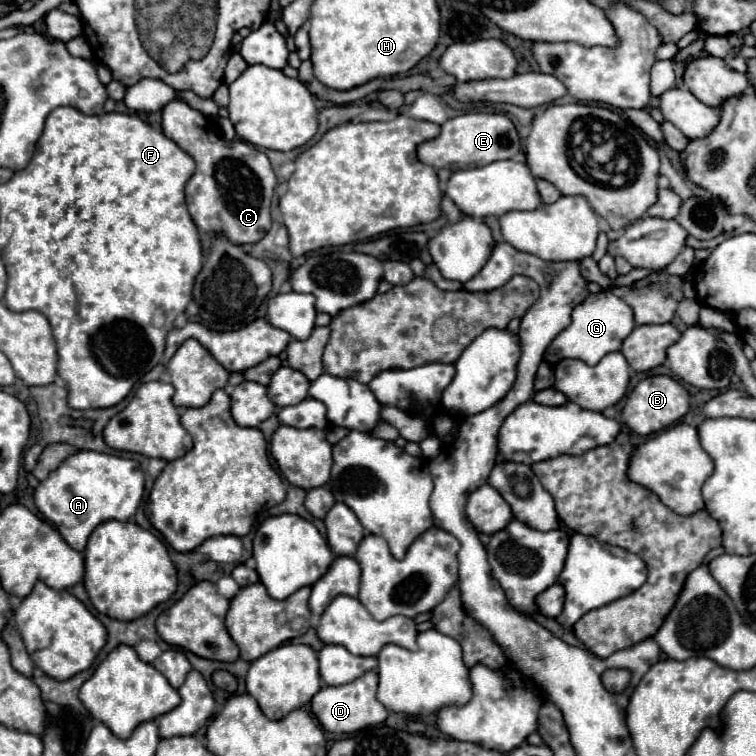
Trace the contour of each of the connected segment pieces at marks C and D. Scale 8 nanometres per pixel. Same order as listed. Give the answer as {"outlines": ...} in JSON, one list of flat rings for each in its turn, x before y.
{"outlines":[[[171,100,163,106,161,126,163,134,195,160,195,172,185,184,185,196,197,228,211,236,225,234,237,244,259,242,271,228,269,210,277,184,265,152,249,142,223,140,209,128,209,120,183,100]],[[365,672,357,680,341,686,323,686,311,700,311,712,317,716,321,726,333,734,351,734,365,726,381,724,387,718,387,708,375,698,377,672]]]}

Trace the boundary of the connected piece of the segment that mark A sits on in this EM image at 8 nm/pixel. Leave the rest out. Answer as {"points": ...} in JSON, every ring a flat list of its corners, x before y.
{"points":[[77,450,39,482,33,500,37,510,53,522,63,540,73,550,83,552,87,538,97,524,105,520,131,520,141,504,143,492,145,480,139,462,93,450]]}

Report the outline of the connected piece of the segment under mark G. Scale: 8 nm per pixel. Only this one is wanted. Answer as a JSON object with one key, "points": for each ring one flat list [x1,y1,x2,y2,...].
{"points":[[611,290,589,294,579,306,575,306,571,324,549,344,545,352,545,362,557,364,563,358,577,358,593,366,605,354,619,350,619,346,623,344,623,338,627,338,627,334,631,334,633,328,635,328,633,310,631,306,627,306,627,302,617,298]]}

